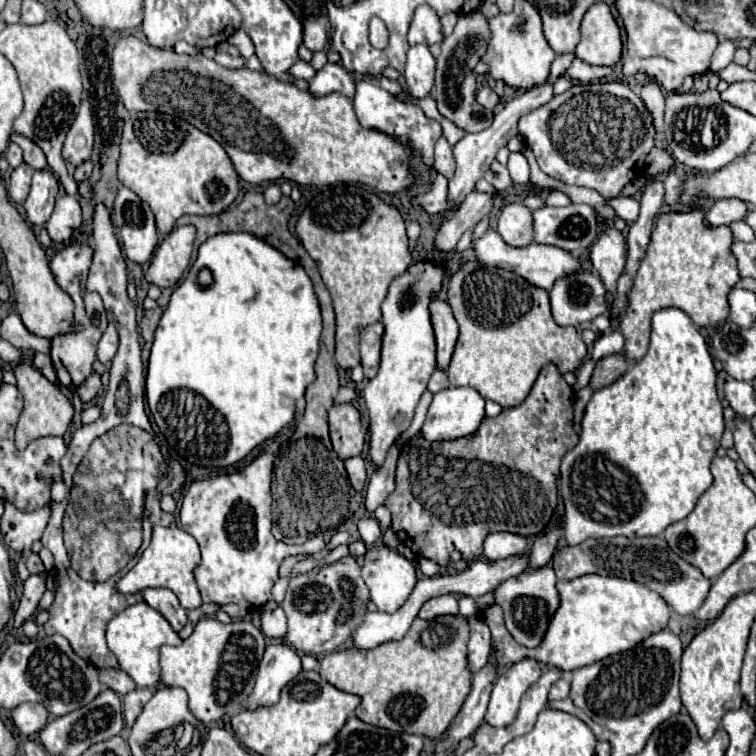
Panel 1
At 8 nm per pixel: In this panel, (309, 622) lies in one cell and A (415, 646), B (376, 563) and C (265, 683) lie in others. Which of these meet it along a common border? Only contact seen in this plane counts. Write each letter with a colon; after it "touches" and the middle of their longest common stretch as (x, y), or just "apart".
A: touches (332, 651)
B: touches (363, 580)
C: touches (293, 647)

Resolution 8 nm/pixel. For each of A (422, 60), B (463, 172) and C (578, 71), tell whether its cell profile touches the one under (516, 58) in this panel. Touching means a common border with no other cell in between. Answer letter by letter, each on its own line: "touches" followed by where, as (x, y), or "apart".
A: apart
B: touches (533, 86)
C: apart

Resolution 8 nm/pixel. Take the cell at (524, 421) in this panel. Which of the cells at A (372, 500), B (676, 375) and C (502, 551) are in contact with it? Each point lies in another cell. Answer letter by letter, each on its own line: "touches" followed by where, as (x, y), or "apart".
A: touches (389, 494)
B: touches (560, 463)
C: touches (501, 531)

